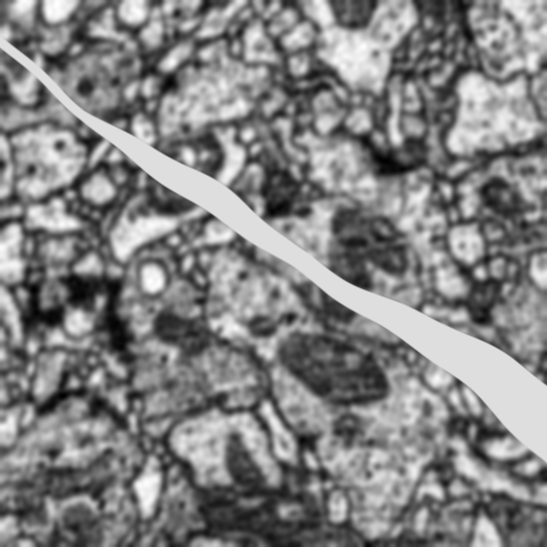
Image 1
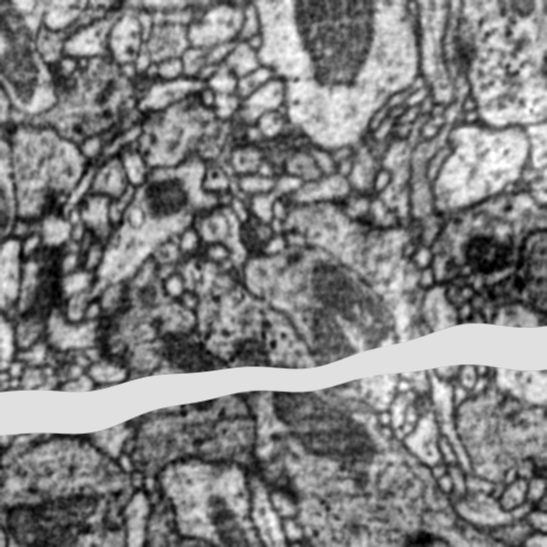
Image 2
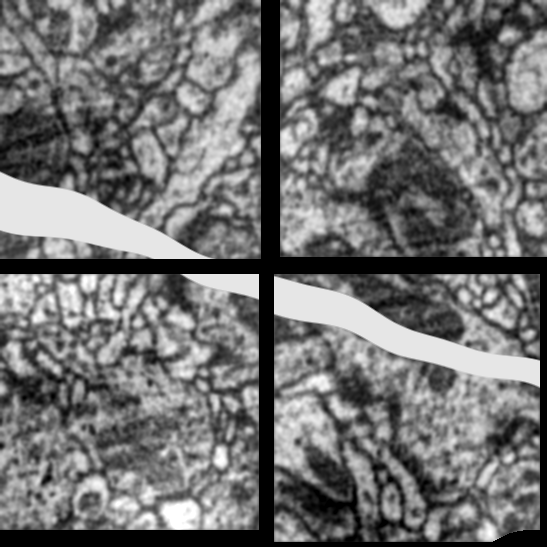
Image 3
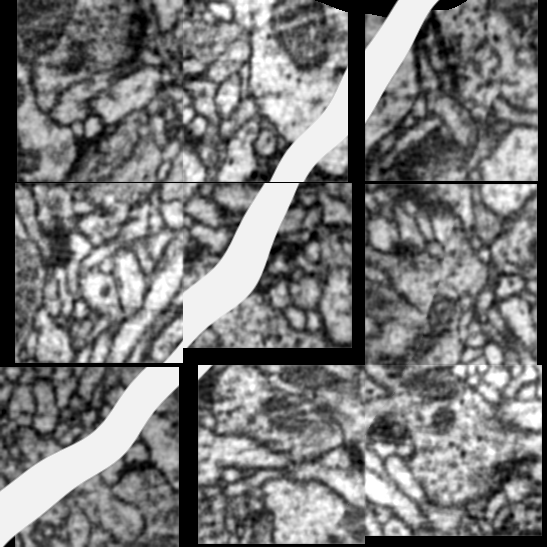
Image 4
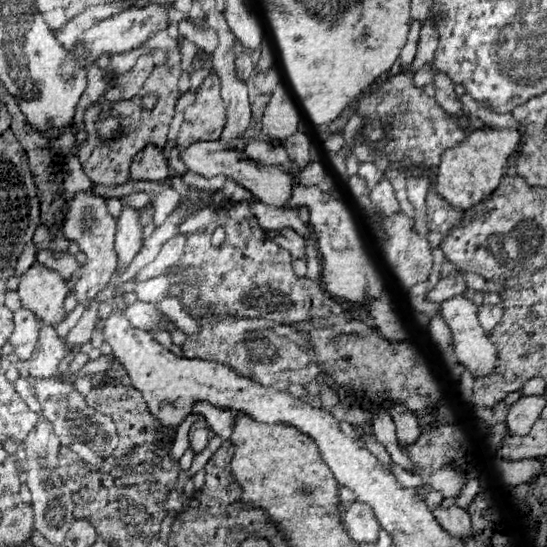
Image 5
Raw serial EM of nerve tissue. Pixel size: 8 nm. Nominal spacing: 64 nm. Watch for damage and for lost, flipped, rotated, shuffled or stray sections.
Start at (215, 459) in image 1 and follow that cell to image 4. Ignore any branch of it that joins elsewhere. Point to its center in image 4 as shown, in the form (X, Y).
(309, 521)

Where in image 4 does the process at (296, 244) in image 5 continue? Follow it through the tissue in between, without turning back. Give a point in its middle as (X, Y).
(280, 298)

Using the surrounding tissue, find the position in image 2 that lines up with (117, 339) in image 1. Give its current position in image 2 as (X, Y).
(105, 351)

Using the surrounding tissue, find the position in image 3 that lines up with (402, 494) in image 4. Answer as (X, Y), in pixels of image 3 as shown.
(398, 463)

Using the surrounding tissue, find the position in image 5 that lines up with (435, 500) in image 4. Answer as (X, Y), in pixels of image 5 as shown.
(406, 478)

